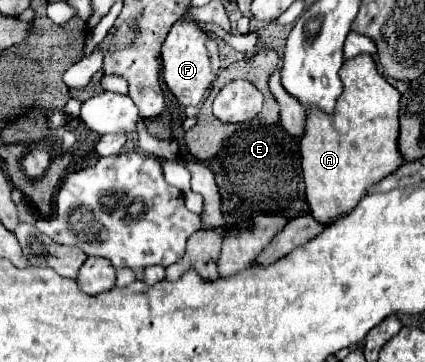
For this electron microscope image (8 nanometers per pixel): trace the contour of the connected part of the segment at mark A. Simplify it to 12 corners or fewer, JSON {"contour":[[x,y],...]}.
{"contour":[[345,60],[335,114],[299,144],[311,216],[331,224],[403,164],[401,94]]}

